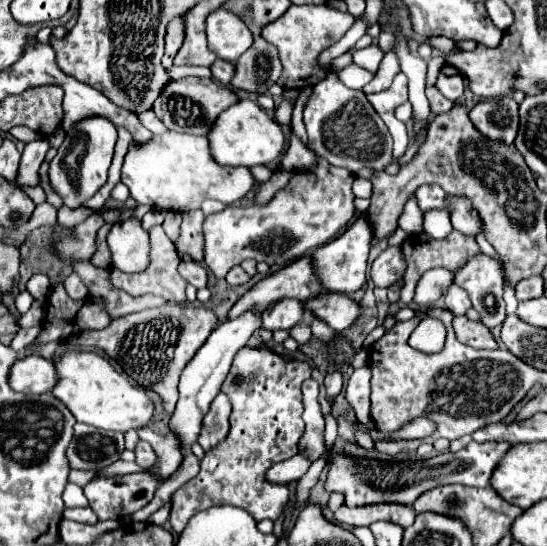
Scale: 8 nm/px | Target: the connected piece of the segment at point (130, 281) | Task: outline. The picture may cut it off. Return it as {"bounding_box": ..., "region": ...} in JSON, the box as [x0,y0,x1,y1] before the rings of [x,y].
{"bounding_box":[111,226,187,306],"region":[[[161,226],[151,228],[149,236],[151,236],[151,264],[149,264],[149,268],[145,272],[141,272],[141,274],[123,274],[123,272],[117,272],[117,270],[111,270],[113,286],[123,288],[131,296],[155,294],[155,296],[161,296],[165,302],[173,302],[177,306],[185,306],[187,304],[187,296],[185,296],[187,282],[177,272],[177,266],[179,266],[181,258],[177,254],[175,244],[167,238],[167,234],[163,232]]]}

